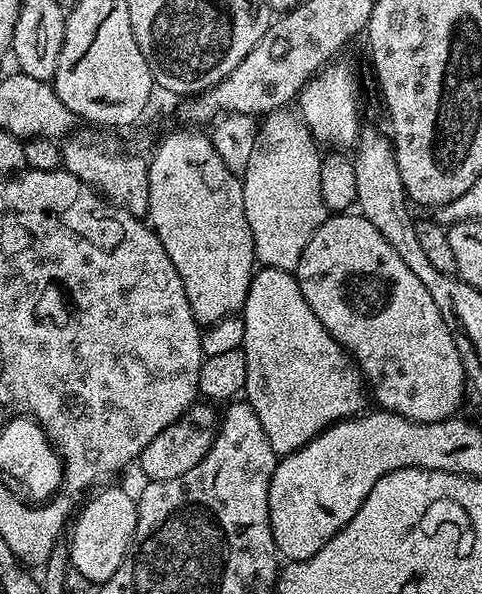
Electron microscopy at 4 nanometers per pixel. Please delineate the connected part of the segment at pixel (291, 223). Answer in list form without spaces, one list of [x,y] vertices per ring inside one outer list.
[[[287,108],[272,110],[258,123],[249,164],[242,174],[241,181],[245,220],[249,220],[249,232],[253,236],[256,263],[268,270],[293,272],[301,260],[301,252],[305,252],[305,244],[309,244],[313,232],[317,232],[317,228],[321,228],[321,224],[329,216],[329,211],[325,200],[321,200],[321,164],[323,159],[320,147],[298,113],[291,111],[290,114],[289,111],[290,109]]]

